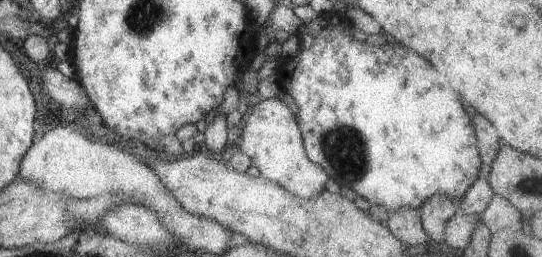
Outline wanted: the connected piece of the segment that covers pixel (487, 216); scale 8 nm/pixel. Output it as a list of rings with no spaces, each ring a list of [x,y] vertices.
[[[494,195],[488,206],[480,214],[484,226],[488,227],[491,234],[509,228],[513,231],[522,230],[521,212],[503,196]]]

